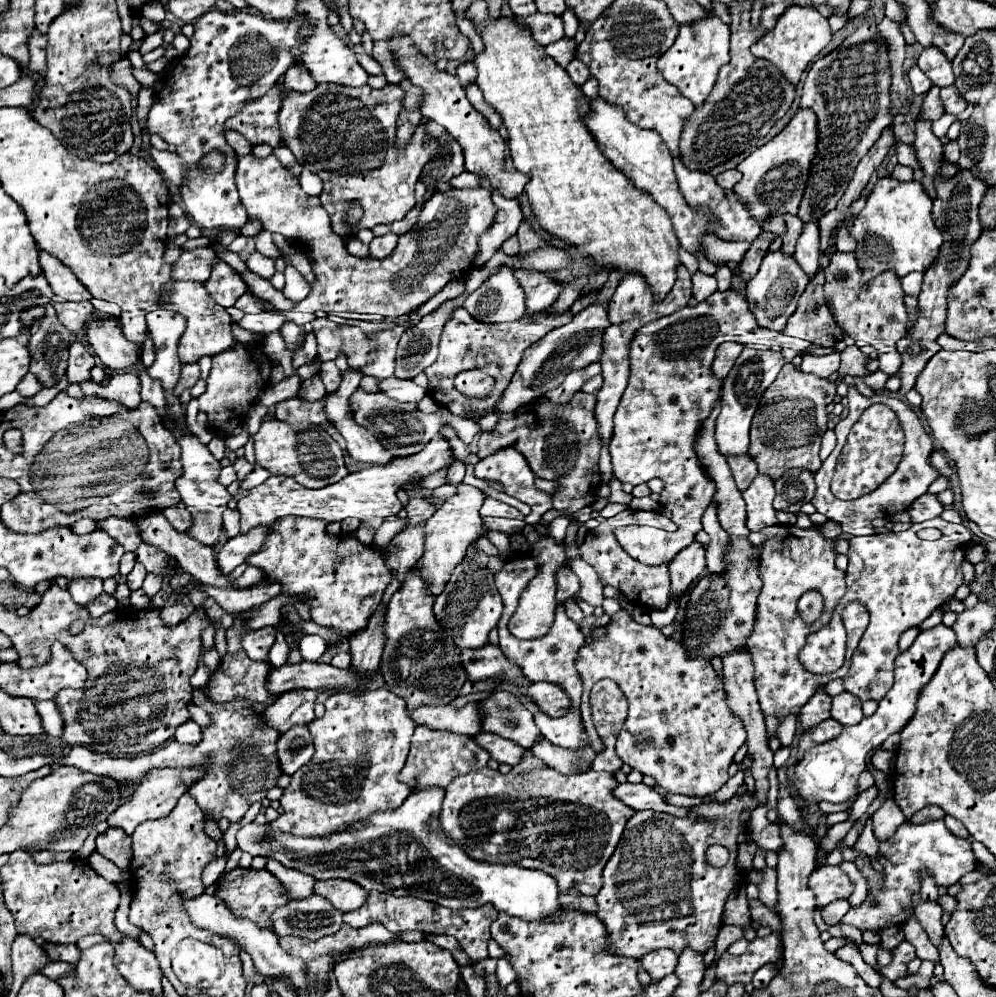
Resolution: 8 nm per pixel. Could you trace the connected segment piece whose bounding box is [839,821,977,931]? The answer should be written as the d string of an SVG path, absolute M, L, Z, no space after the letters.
M925 821L923 825L903 823L891 839L879 841L877 861L883 865L883 873L875 871L871 865L871 857L863 851L857 851L853 847L857 859L855 865L863 873L867 881L867 899L859 907L851 907L845 917L839 921L839 925L853 925L861 931L881 931L885 927L899 927L913 915L913 895L921 891L923 873L929 873L937 885L953 885L957 883L965 873L977 869L977 861L971 849L971 843L967 839L955 837L943 821Z

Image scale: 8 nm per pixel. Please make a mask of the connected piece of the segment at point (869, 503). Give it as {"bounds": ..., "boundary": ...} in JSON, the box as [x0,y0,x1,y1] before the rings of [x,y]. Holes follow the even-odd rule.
{"bounds":[811,385,939,535],"boundary":[[[849,385],[849,393],[847,393],[847,411],[845,415],[841,417],[841,421],[837,423],[835,427],[835,435],[837,435],[837,445],[833,449],[833,453],[827,457],[827,461],[823,461],[821,469],[815,473],[815,483],[817,483],[817,493],[815,497],[811,499],[811,503],[815,505],[815,509],[819,513],[823,513],[827,519],[831,521],[837,521],[843,525],[843,531],[849,533],[849,535],[871,535],[873,533],[873,527],[871,527],[871,521],[877,519],[877,517],[891,517],[899,511],[905,511],[909,509],[909,505],[921,497],[923,493],[927,493],[929,485],[939,477],[937,475],[937,469],[929,463],[931,459],[931,453],[933,453],[933,441],[931,437],[927,435],[927,431],[923,429],[919,417],[913,413],[913,409],[909,405],[905,405],[903,401],[899,399],[893,399],[889,395],[873,395],[873,397],[865,397],[857,391],[855,385]],[[871,403],[883,403],[887,407],[891,407],[897,417],[899,417],[899,423],[901,423],[901,429],[905,433],[905,451],[903,451],[903,457],[901,457],[901,463],[897,467],[897,471],[893,475],[889,475],[889,479],[885,483],[881,483],[881,487],[877,487],[875,491],[871,491],[869,495],[861,495],[861,499],[855,499],[855,501],[841,501],[837,499],[831,489],[829,489],[829,483],[831,483],[831,477],[833,477],[833,471],[835,471],[835,463],[837,463],[837,457],[843,449],[843,439],[849,435],[851,427],[855,425],[855,421],[859,419],[859,409],[867,409]]]}

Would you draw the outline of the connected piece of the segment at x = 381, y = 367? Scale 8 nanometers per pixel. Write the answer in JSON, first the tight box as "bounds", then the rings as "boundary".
{"bounds":[311,317,413,379],"boundary":[[[317,317],[317,319],[311,323],[311,327],[313,327],[311,331],[313,331],[315,337],[317,337],[317,345],[319,345],[317,357],[319,357],[321,361],[335,359],[337,353],[343,353],[343,355],[347,357],[347,361],[349,361],[349,367],[361,369],[365,375],[373,375],[373,377],[377,377],[377,379],[385,379],[385,377],[391,377],[393,371],[395,371],[397,343],[399,343],[401,333],[412,326],[413,323],[410,318],[400,318],[400,322],[395,321],[395,327],[393,327],[393,329],[385,329],[385,331],[381,331],[379,335],[375,335],[373,339],[367,339],[357,327],[337,325],[337,323],[329,321],[327,317]]]}

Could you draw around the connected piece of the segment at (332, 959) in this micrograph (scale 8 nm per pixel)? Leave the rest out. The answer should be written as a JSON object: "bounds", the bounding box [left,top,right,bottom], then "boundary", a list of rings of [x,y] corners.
{"bounds":[279,923,399,979],"boundary":[[[371,923],[367,927],[361,927],[361,929],[353,929],[349,925],[343,925],[341,931],[337,931],[335,935],[329,935],[329,937],[321,937],[317,941],[307,941],[307,939],[301,939],[301,937],[293,937],[293,935],[287,935],[287,937],[279,937],[279,943],[281,947],[289,953],[289,955],[297,955],[301,959],[305,959],[305,965],[309,967],[309,975],[313,975],[313,979],[329,979],[331,977],[331,971],[335,969],[335,965],[351,951],[361,951],[369,945],[385,945],[385,943],[395,943],[399,941],[397,935],[393,935],[391,931],[387,931],[381,923]]]}

